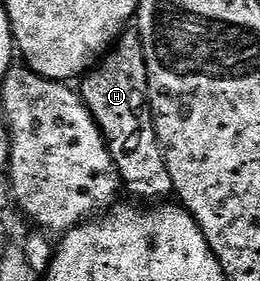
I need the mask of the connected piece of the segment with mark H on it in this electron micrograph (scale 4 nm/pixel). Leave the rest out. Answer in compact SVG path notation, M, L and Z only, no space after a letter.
M129 28L113 43L111 53L102 57L101 61L80 79L79 93L85 101L85 106L101 129L105 137L107 148L111 152L111 160L117 169L117 177L134 194L137 199L145 204L153 204L158 200L165 200L168 194L174 193L171 172L167 172L165 157L153 127L153 109L149 107L149 69L147 56L143 52L143 40L136 29Z

